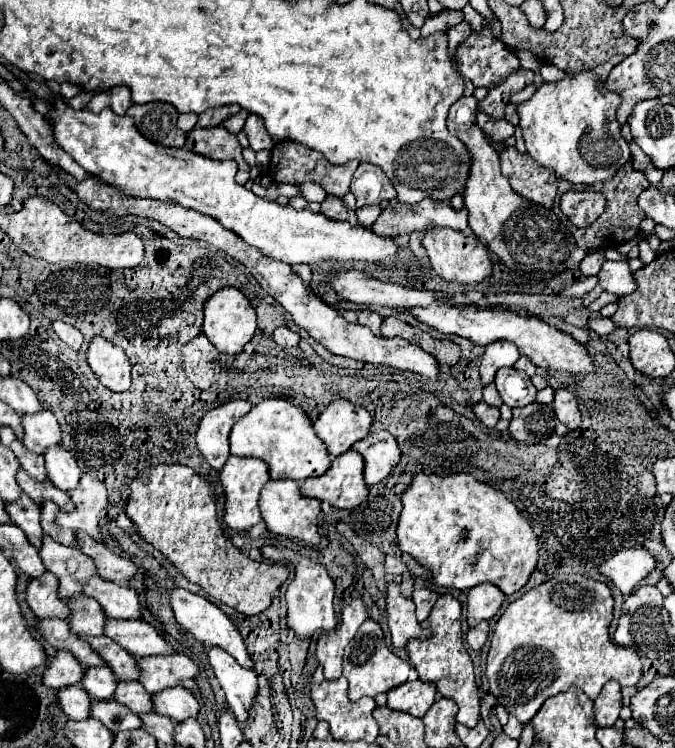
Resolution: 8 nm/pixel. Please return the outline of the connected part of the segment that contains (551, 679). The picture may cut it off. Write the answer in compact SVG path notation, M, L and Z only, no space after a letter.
M558 577L546 581L524 593L520 599L512 601L502 617L496 623L490 651L486 657L486 677L490 683L490 693L506 707L508 713L516 715L516 719L526 725L546 697L552 697L568 687L582 689L590 699L596 699L602 685L610 679L624 685L636 685L642 673L642 661L632 647L618 647L608 633L612 621L614 599L606 583L596 581L592 577Z

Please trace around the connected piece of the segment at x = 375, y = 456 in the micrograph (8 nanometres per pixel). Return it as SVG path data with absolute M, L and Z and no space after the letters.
M388 431L370 433L366 439L356 441L352 449L364 457L364 477L368 485L380 483L390 473L390 469L400 461L398 443Z

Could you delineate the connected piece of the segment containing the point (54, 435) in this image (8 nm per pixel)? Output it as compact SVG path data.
M44 409L34 415L22 417L22 427L24 427L24 445L38 455L44 455L48 447L60 445L62 443L62 431L52 415L52 411Z

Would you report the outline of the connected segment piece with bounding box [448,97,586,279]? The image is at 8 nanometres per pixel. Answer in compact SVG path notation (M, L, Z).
M462 97L450 107L448 115L450 133L462 139L472 153L472 171L464 189L464 205L468 209L470 229L510 271L534 275L536 271L552 269L552 273L548 271L550 279L566 269L576 271L578 263L586 257L586 251L576 247L568 227L564 227L550 209L534 205L518 193L512 193L508 177L500 173L498 153L484 139L484 133L476 123L476 109L476 97Z

